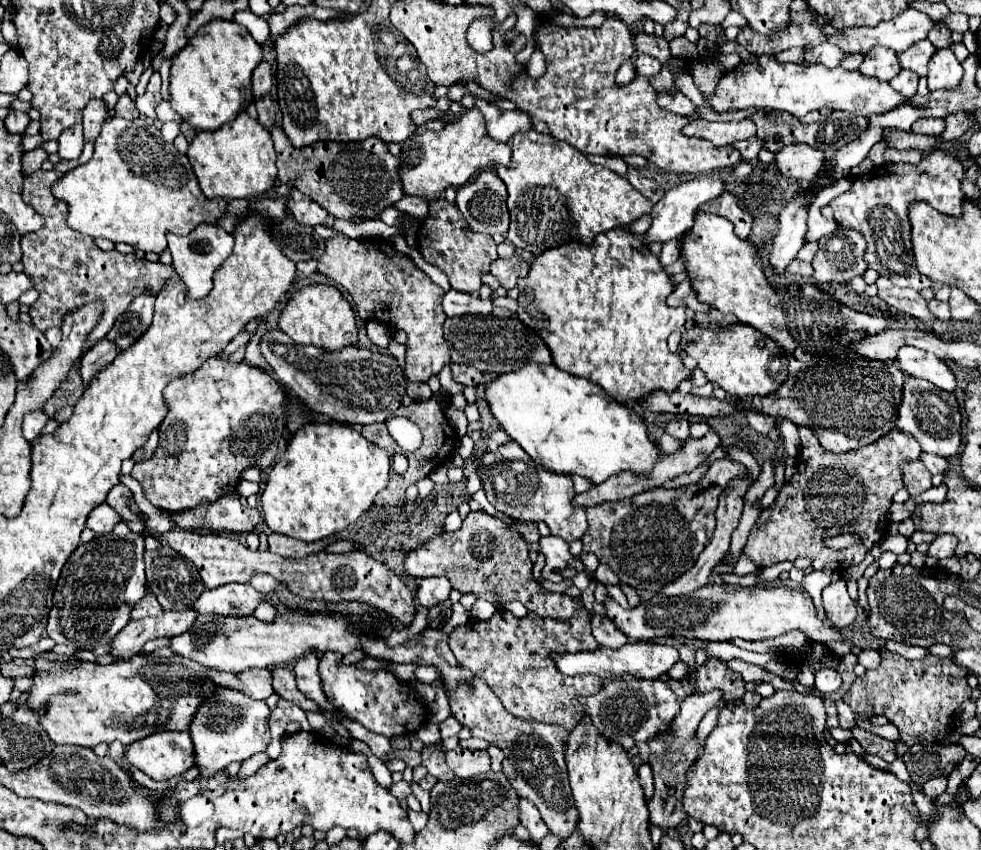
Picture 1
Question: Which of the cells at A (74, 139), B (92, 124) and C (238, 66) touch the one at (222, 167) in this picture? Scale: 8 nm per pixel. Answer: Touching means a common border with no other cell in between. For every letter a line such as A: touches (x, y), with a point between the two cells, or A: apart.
A: apart
B: apart
C: touches (221, 125)

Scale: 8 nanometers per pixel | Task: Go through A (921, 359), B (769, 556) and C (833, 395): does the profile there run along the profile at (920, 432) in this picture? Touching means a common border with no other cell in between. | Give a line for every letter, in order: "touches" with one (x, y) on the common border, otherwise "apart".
A: touches (943, 389)
B: touches (912, 437)
C: touches (898, 410)

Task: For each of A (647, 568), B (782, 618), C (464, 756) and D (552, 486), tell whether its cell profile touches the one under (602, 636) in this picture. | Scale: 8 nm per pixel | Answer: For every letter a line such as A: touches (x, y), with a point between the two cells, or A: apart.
A: apart
B: touches (615, 625)
C: apart
D: apart

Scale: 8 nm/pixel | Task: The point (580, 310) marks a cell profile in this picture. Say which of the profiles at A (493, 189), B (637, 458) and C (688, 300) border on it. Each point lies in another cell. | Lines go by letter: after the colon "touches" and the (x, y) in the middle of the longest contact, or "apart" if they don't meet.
A: apart
B: touches (592, 381)
C: touches (673, 306)

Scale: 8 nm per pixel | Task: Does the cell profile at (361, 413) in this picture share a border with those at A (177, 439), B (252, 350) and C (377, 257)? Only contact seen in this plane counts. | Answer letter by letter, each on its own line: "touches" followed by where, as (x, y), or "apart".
A: touches (277, 381)
B: touches (262, 354)
C: touches (402, 376)

